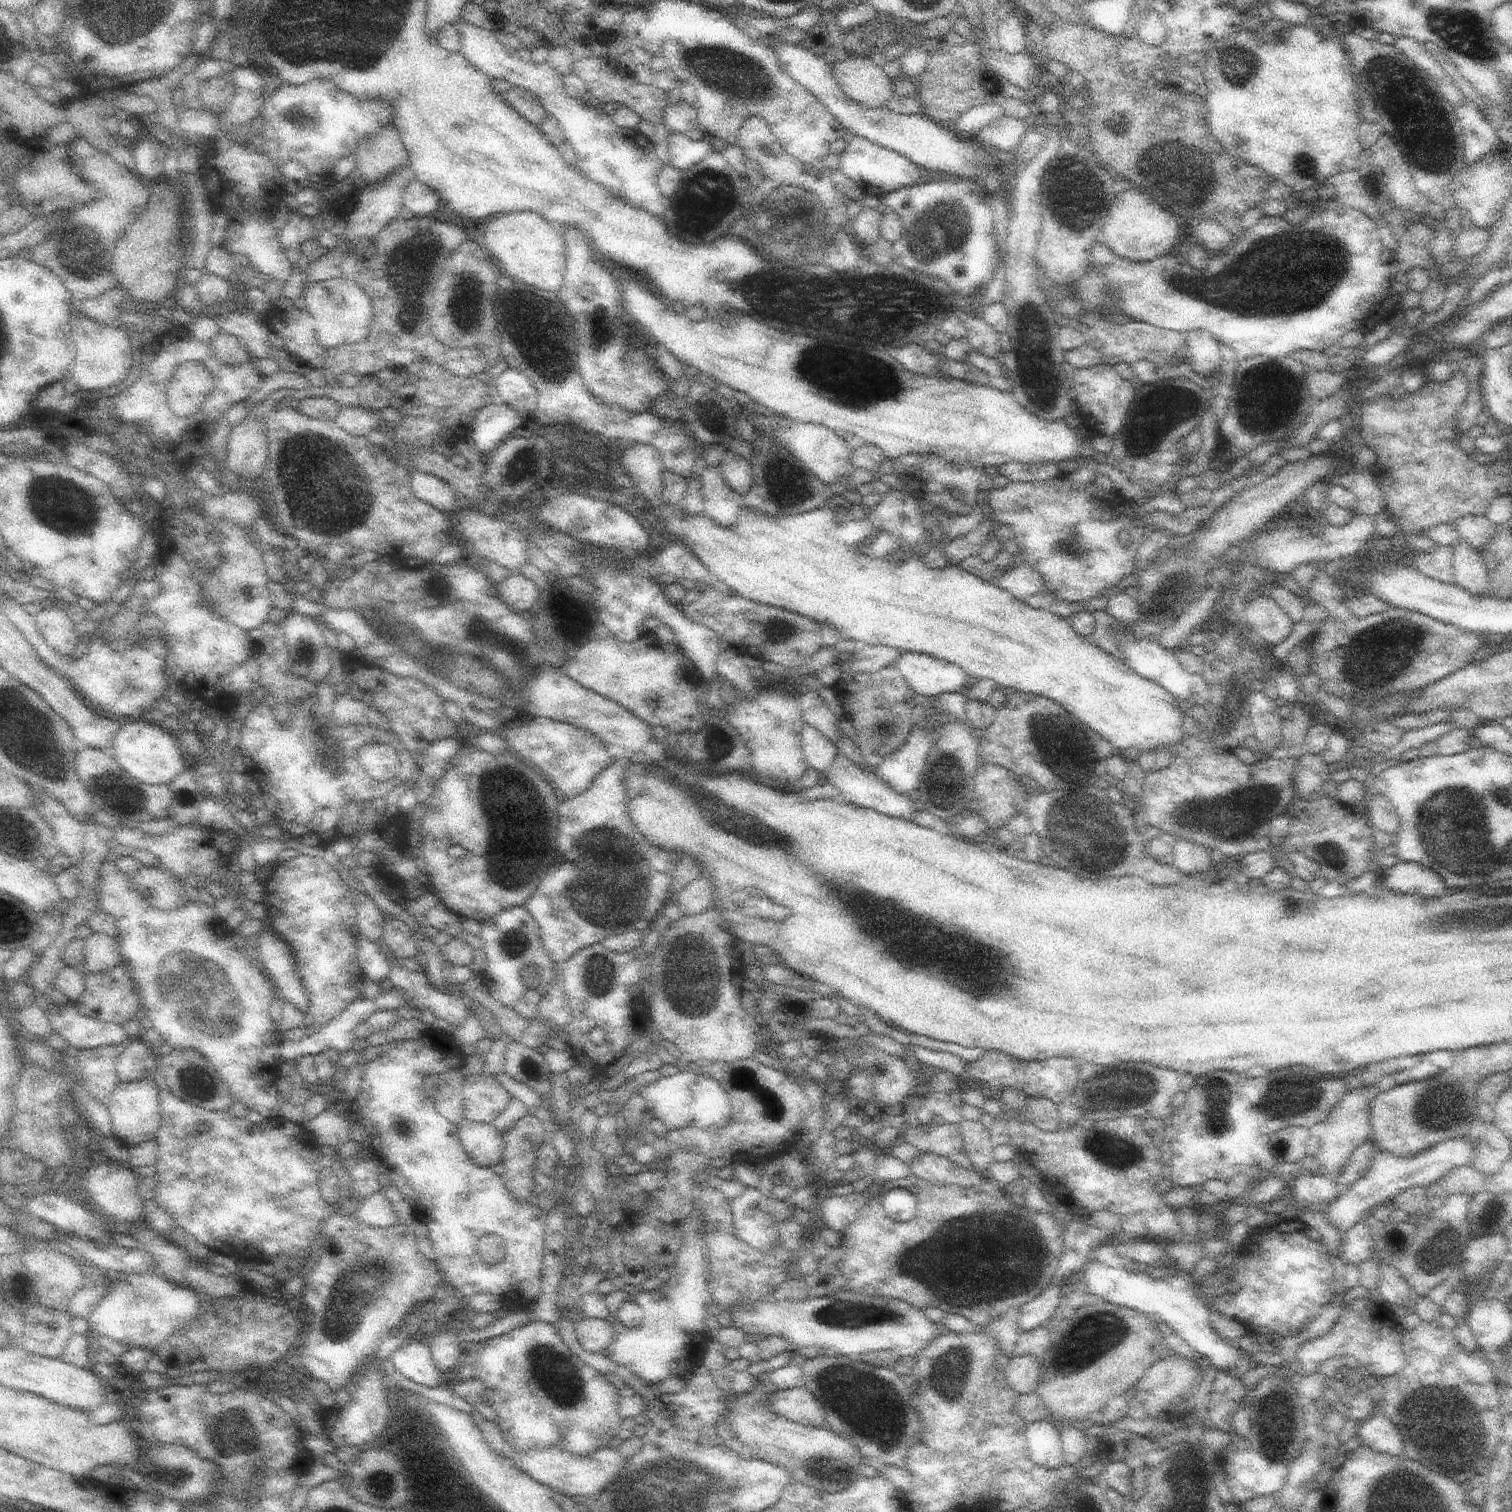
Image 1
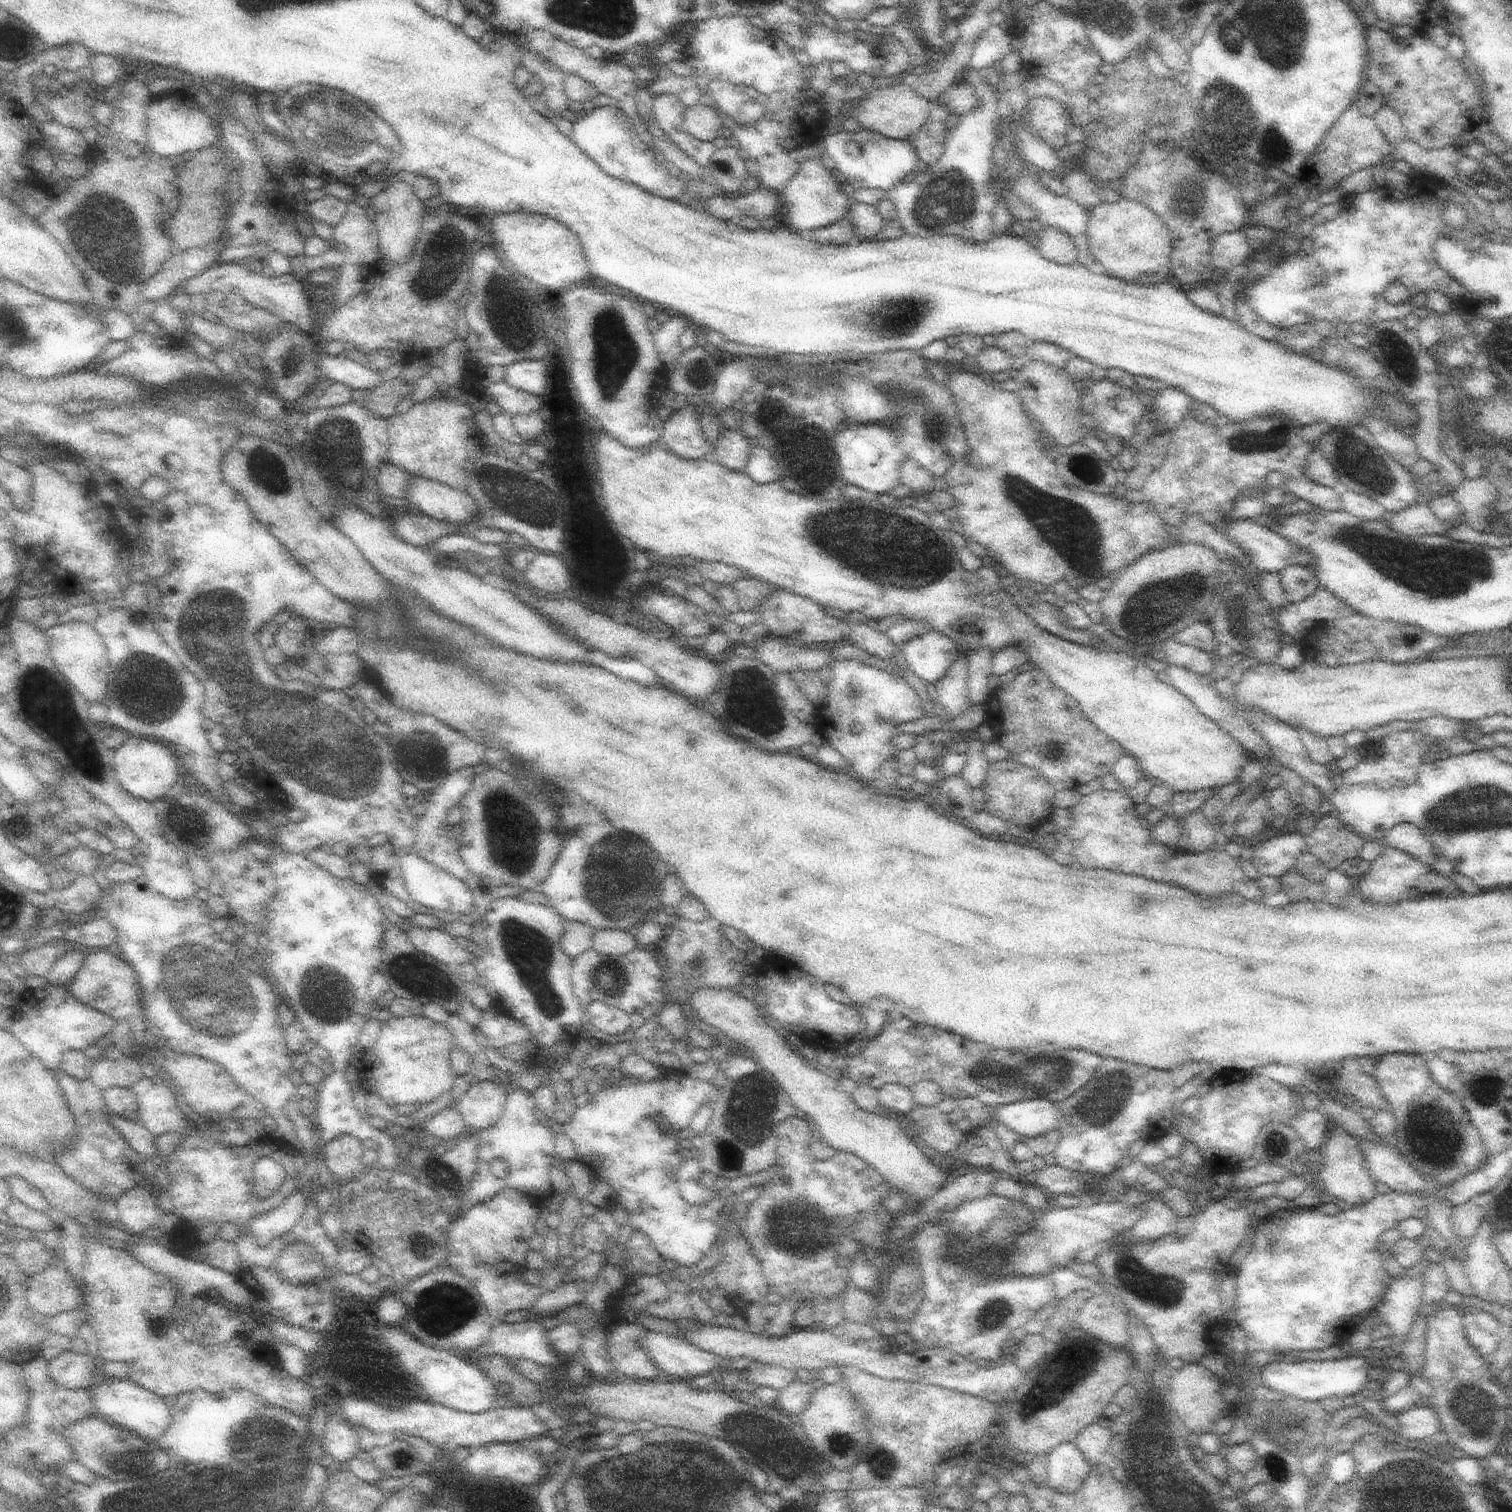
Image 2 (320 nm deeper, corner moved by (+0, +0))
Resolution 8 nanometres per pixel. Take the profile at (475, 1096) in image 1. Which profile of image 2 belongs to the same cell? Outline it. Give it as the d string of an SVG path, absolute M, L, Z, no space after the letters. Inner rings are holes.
M476 1080L470 1088L455 1099L455 1105L466 1126L480 1131L488 1128L502 1116L509 1089L494 1081Z

